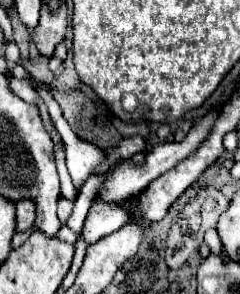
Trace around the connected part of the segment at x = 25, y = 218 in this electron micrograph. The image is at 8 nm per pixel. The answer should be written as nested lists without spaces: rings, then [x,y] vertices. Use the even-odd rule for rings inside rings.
[[[19,200],[17,202],[17,232],[25,232],[27,228],[31,228],[35,222],[35,206],[31,206],[31,202]]]

